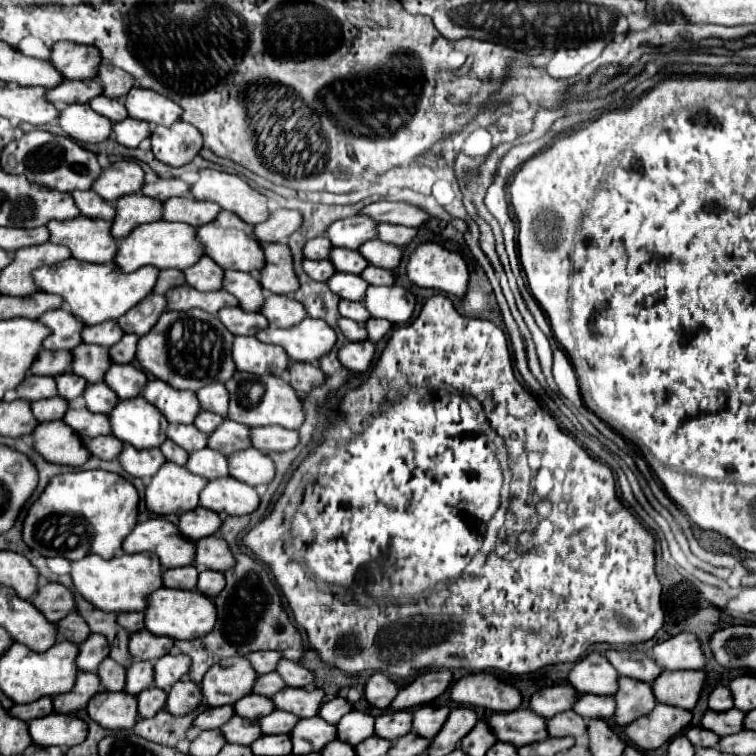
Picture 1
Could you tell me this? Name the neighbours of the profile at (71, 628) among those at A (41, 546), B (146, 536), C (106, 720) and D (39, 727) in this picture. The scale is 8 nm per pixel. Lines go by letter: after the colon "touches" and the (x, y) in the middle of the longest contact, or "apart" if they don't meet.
A: apart
B: apart
C: apart
D: apart

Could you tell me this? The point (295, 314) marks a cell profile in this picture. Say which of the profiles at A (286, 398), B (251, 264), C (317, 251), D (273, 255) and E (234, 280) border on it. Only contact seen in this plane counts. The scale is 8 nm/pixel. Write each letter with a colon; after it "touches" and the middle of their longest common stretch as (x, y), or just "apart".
A: apart
B: apart
C: apart
D: touches (279, 294)
E: touches (263, 302)

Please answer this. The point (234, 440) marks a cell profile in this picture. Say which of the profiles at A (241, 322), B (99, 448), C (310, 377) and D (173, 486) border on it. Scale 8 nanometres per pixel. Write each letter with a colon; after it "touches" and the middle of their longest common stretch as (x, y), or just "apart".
A: apart
B: apart
C: apart
D: apart

